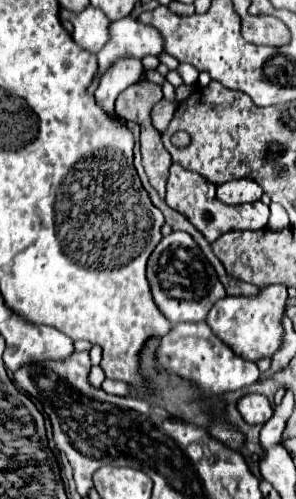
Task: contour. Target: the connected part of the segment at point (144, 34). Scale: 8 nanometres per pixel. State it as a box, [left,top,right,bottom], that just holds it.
[88,18,162,94]

